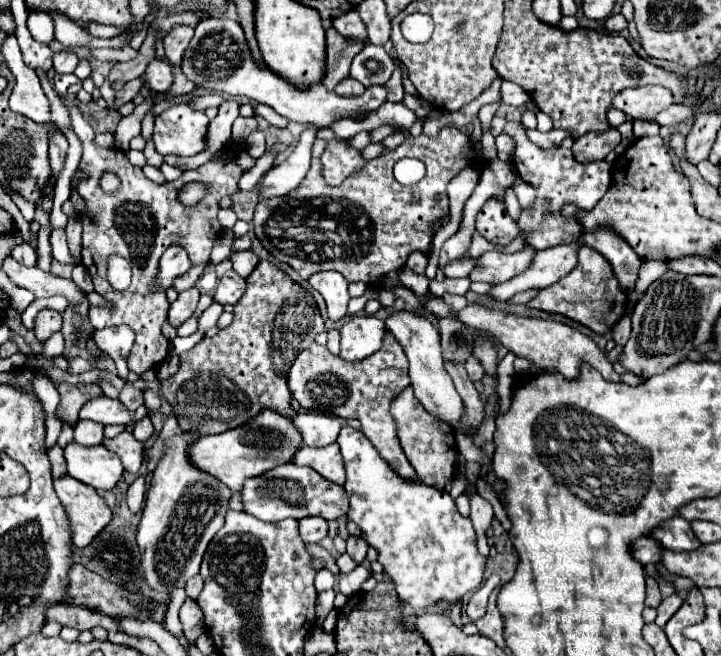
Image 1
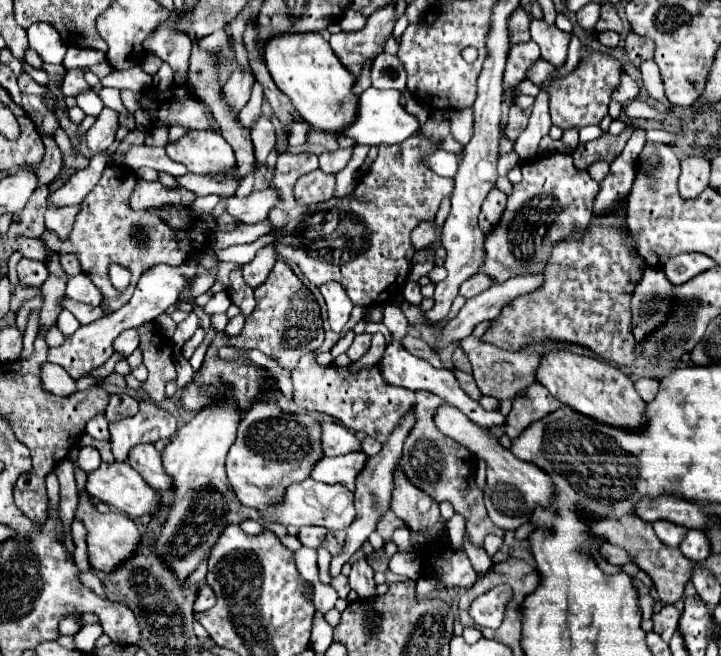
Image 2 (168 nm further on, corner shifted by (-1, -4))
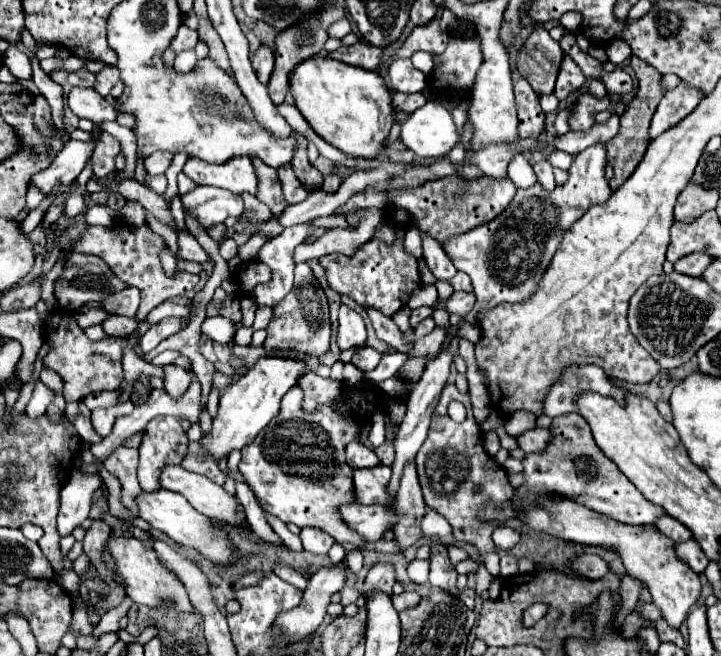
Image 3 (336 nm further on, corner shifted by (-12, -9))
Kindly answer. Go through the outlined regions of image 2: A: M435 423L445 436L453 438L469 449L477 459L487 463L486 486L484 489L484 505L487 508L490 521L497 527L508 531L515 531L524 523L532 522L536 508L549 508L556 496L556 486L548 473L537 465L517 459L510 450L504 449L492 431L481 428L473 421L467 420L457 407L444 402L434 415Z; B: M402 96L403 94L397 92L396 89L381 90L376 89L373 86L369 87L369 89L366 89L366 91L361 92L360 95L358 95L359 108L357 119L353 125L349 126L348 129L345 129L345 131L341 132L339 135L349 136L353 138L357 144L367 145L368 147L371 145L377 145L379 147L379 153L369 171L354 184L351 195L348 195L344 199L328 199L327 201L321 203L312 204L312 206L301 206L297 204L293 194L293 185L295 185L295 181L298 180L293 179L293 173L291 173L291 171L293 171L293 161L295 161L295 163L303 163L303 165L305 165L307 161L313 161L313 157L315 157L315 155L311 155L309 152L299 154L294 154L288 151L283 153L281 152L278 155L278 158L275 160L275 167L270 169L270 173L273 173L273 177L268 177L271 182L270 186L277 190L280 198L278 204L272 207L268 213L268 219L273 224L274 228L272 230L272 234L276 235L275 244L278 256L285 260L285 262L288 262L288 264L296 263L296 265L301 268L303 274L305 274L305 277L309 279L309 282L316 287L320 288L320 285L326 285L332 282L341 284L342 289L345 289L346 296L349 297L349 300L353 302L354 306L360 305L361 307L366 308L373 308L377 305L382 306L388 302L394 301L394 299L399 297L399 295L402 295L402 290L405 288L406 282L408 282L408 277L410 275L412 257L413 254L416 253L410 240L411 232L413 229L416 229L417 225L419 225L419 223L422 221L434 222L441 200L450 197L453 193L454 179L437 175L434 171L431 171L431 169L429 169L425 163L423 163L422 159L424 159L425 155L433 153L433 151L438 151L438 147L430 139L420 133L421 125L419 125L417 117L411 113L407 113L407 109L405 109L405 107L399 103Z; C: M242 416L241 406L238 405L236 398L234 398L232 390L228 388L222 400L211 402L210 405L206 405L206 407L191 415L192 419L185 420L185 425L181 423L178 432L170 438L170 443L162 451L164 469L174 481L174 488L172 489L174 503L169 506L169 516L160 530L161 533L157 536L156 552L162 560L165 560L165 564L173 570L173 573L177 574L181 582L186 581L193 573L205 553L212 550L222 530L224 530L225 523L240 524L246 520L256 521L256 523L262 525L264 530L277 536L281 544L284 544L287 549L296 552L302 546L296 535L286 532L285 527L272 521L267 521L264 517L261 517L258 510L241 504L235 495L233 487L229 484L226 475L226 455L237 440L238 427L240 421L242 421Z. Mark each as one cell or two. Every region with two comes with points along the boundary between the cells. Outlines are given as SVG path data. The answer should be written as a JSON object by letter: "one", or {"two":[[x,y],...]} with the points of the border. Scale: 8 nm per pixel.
{"A":"one","B":{"two":[[419,132],[401,142],[393,144],[384,143],[378,146]]},"C":"one"}

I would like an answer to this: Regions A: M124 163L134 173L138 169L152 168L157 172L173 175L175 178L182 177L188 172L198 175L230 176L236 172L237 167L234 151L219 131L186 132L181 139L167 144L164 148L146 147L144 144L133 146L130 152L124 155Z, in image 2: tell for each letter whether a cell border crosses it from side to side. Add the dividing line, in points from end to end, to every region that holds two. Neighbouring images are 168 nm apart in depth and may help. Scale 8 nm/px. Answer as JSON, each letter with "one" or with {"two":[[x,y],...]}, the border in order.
{"A":{"two":[[164,147],[166,154],[177,164],[183,165],[188,171]]}}

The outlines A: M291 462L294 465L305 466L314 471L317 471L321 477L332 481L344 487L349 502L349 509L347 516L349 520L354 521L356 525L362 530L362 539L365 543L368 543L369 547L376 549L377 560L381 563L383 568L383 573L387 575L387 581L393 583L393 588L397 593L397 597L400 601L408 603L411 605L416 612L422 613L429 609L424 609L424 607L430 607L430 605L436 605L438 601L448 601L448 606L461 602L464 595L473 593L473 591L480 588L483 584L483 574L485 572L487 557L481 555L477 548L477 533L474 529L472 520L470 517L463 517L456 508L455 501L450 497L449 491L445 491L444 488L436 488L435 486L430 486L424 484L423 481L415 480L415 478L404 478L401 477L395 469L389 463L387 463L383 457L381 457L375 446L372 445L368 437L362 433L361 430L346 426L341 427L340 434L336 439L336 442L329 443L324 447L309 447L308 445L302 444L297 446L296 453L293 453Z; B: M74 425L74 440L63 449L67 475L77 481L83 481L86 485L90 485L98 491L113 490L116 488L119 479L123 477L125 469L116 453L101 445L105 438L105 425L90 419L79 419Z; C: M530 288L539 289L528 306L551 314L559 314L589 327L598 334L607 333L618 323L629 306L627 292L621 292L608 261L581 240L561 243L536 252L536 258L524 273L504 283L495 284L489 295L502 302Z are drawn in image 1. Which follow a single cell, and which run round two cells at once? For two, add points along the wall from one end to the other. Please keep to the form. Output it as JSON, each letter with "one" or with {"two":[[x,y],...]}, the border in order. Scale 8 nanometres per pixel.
{"A":{"two":[[336,441],[343,461],[343,485]]},"B":{"two":[[74,440],[78,440],[85,445],[100,445]]},"C":{"two":[[581,244],[577,252],[575,265],[566,274],[539,289]]}}

